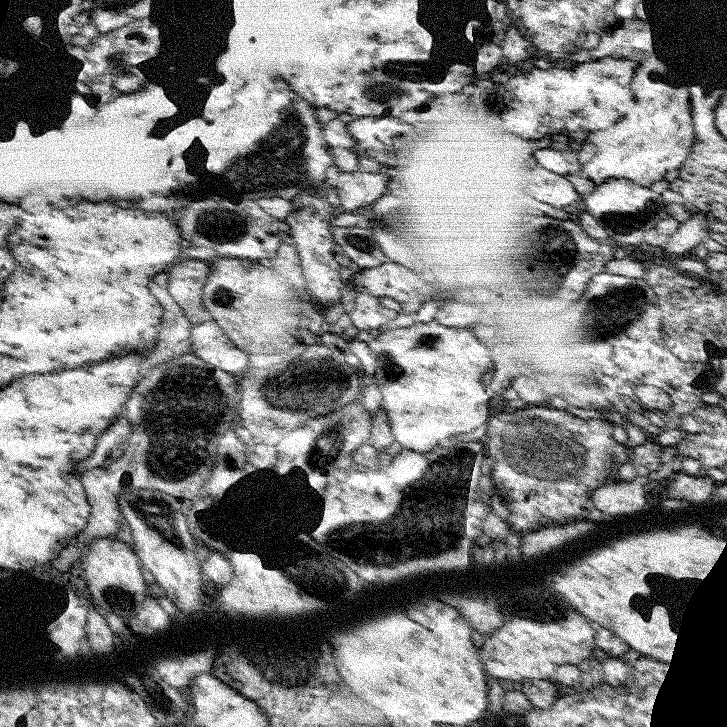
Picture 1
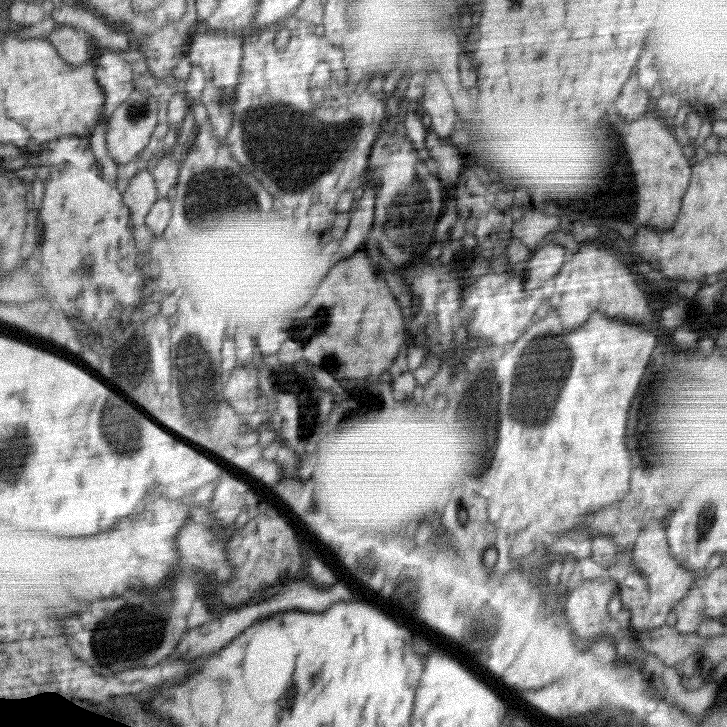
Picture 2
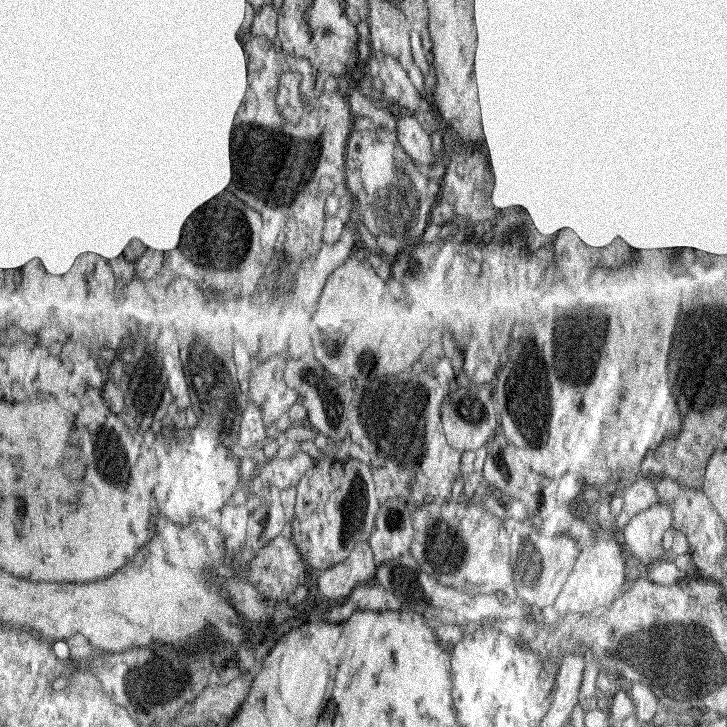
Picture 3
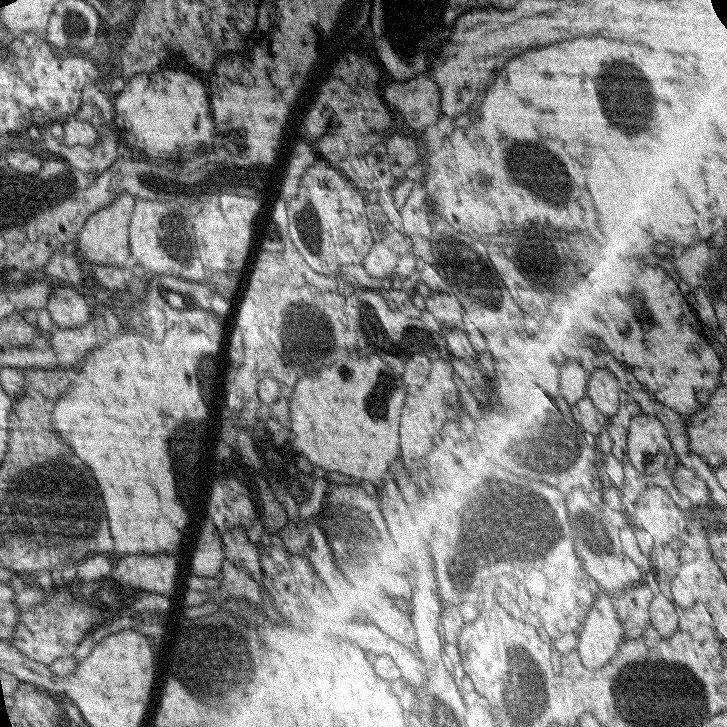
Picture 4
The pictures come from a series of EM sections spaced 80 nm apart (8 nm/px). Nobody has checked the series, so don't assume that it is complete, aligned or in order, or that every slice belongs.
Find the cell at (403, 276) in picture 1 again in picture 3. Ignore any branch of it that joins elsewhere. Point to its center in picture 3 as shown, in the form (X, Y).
(267, 390)

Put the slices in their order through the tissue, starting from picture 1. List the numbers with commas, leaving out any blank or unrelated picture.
1, 3, 2, 4

